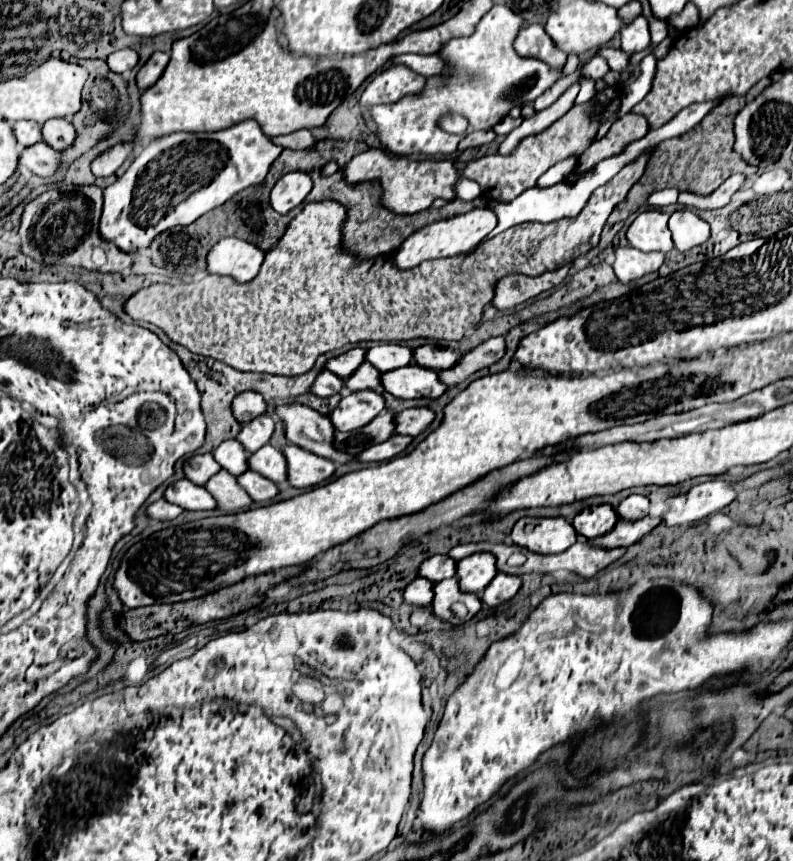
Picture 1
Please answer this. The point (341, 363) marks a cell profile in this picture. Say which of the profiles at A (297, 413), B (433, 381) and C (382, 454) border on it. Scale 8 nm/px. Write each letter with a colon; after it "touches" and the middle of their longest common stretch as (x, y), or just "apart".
A: apart
B: apart
C: apart

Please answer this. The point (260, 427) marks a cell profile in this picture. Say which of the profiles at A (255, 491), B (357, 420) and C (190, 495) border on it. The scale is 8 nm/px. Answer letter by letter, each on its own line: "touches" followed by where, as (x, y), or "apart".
A: apart
B: apart
C: apart

